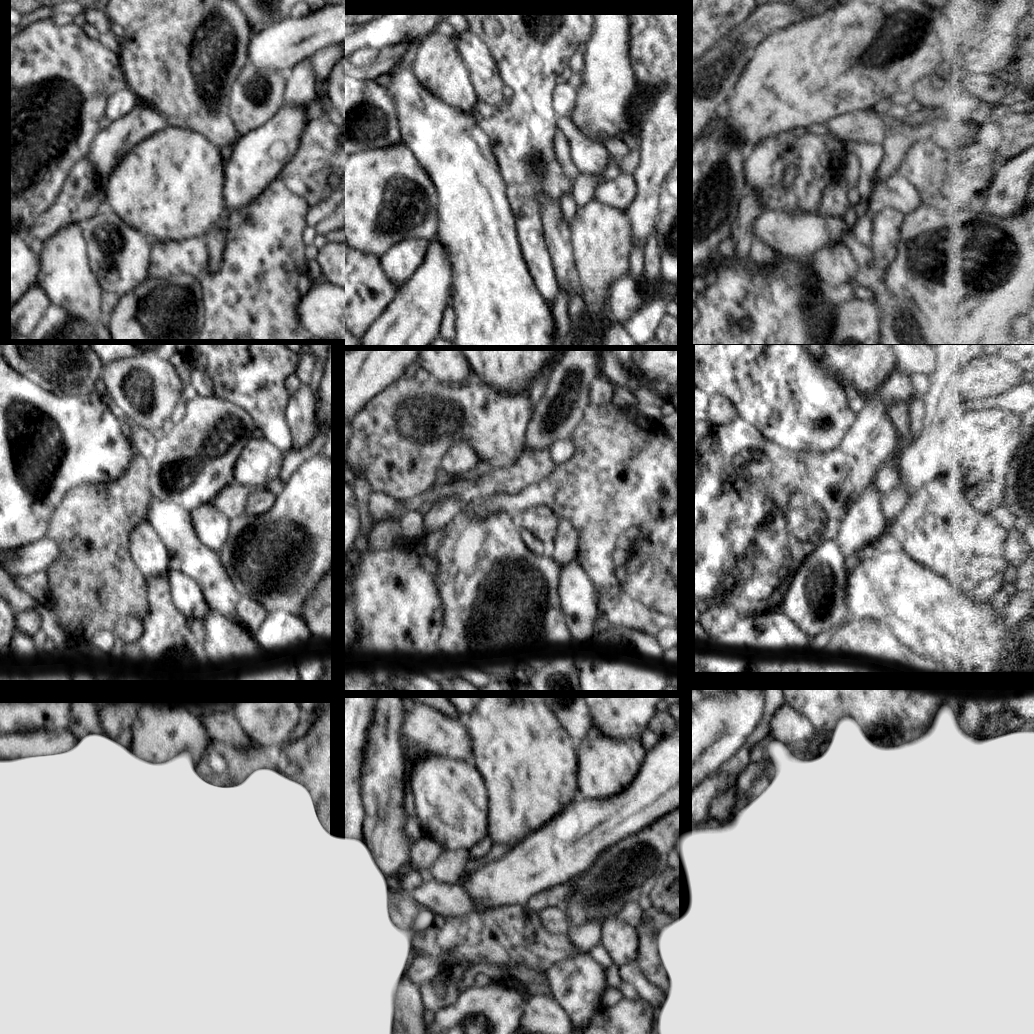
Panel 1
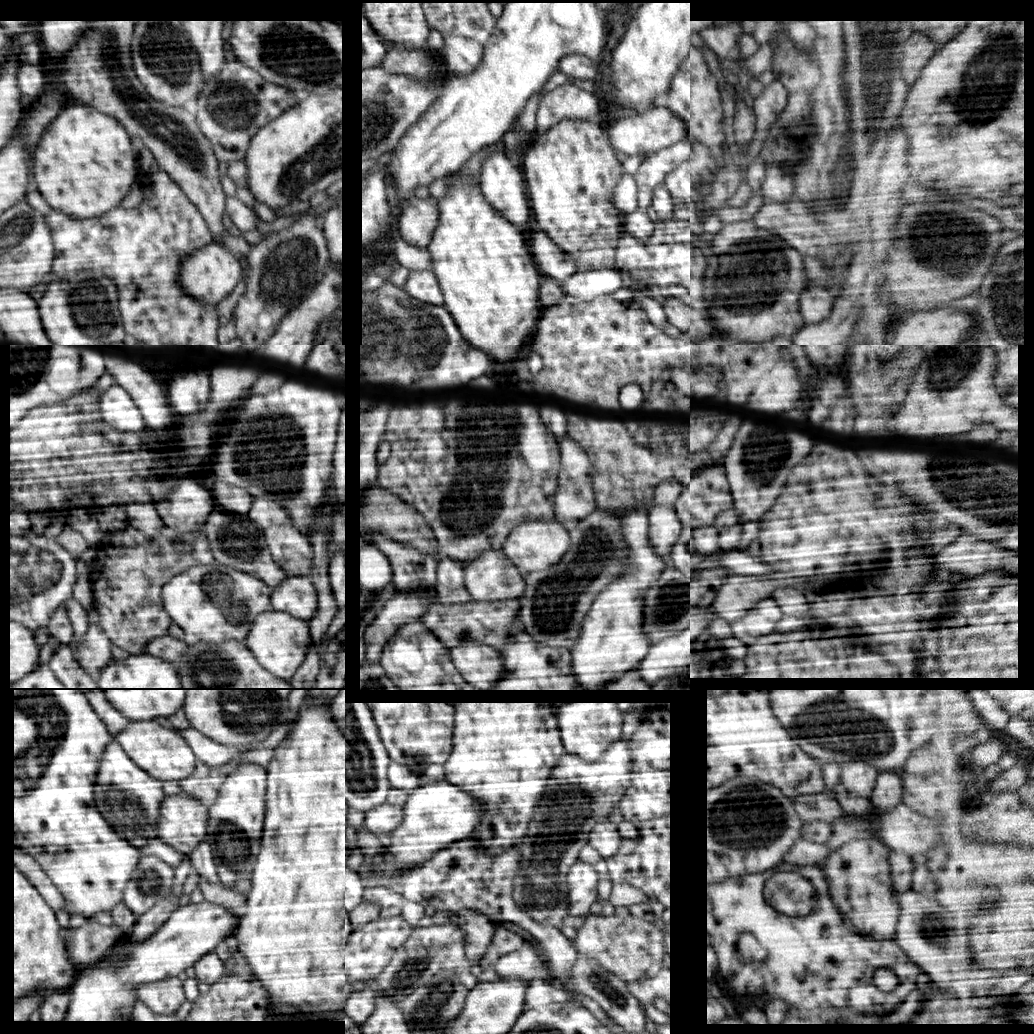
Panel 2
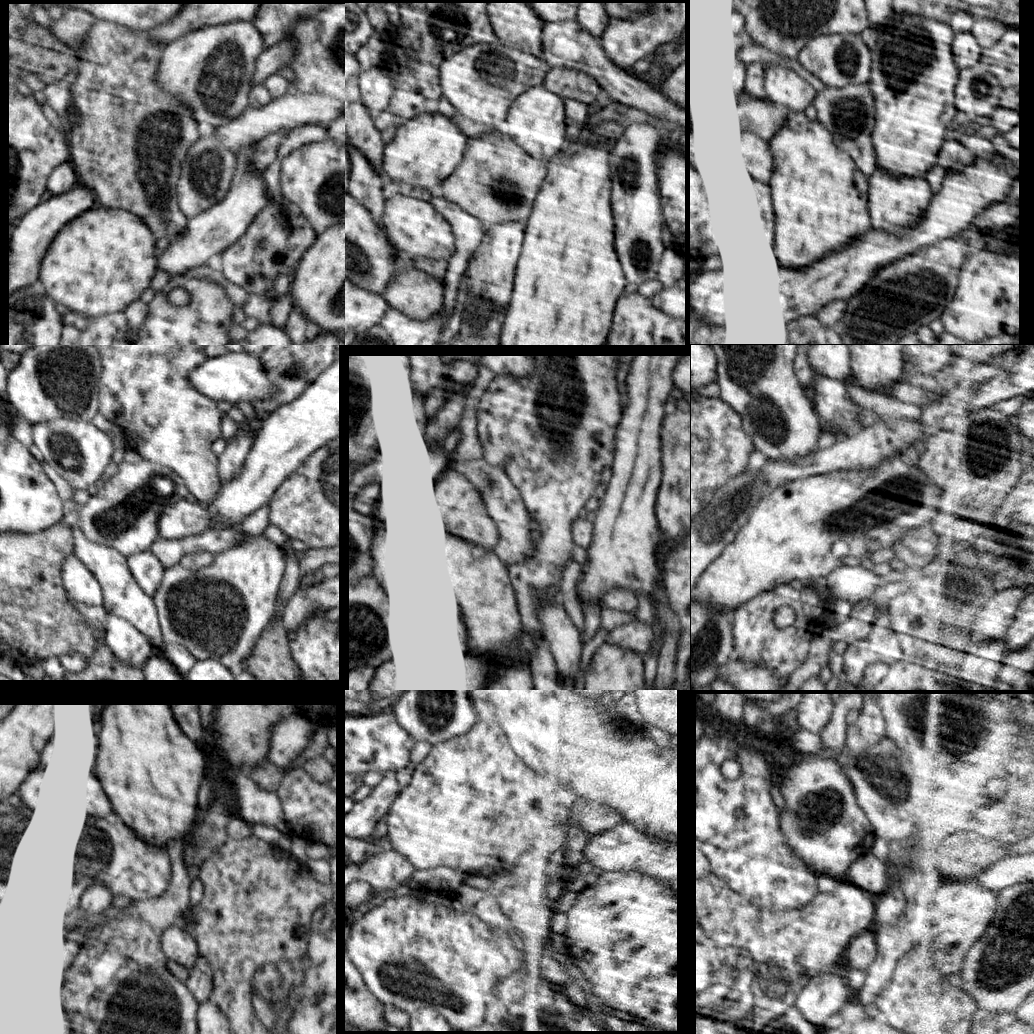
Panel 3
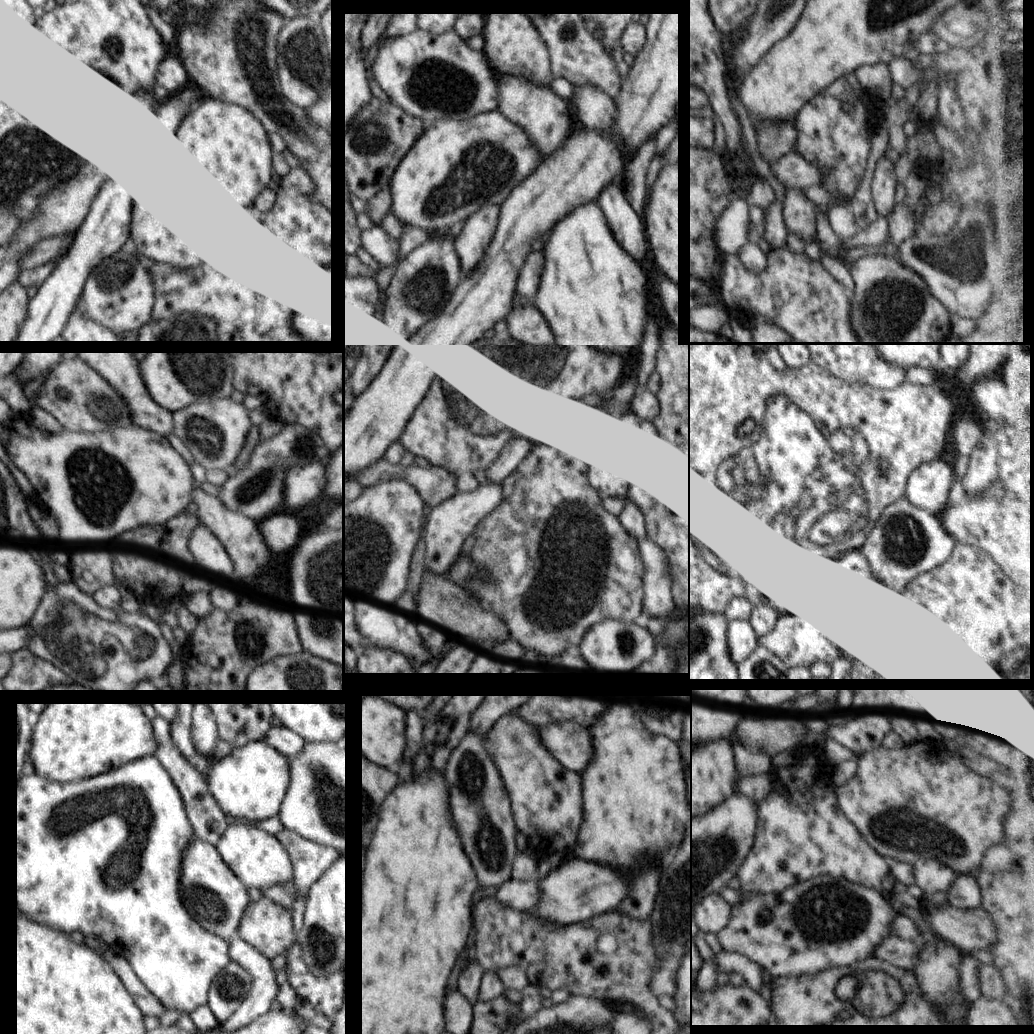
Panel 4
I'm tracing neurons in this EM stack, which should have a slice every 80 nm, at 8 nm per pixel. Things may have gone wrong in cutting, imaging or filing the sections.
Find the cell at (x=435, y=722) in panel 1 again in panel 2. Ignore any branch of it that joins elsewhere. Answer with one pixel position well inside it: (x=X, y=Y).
(x=481, y=664)

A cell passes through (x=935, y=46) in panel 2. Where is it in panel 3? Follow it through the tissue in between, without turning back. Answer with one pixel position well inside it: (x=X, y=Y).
(x=999, y=616)

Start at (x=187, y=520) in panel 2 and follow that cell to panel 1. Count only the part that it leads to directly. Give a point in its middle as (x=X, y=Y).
(x=188, y=598)

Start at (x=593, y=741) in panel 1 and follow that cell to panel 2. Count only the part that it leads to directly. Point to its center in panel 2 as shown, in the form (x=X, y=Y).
(x=588, y=724)

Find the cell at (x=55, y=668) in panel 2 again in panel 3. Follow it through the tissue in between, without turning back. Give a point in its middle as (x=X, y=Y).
(x=366, y=185)

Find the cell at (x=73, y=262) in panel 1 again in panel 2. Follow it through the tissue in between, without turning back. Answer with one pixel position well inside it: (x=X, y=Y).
(x=18, y=314)

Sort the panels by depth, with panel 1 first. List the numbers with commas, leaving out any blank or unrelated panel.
1, 3, 4, 2

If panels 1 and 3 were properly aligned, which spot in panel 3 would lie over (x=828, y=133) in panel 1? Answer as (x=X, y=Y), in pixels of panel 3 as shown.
(x=818, y=587)

